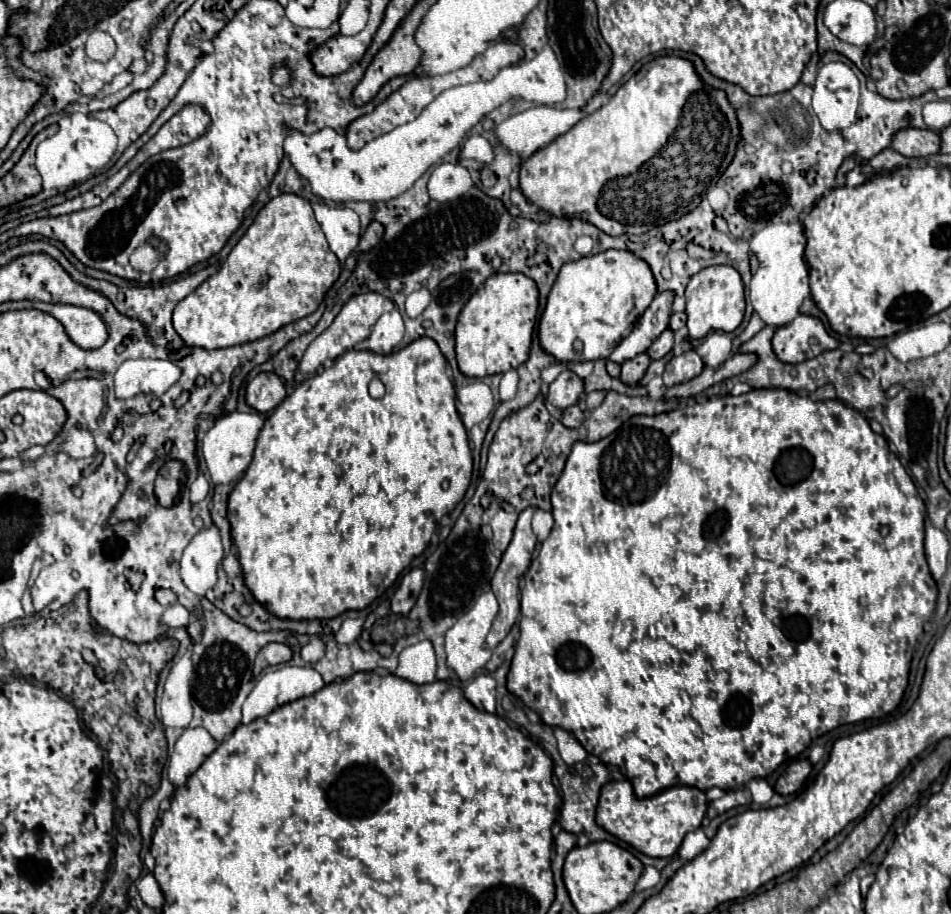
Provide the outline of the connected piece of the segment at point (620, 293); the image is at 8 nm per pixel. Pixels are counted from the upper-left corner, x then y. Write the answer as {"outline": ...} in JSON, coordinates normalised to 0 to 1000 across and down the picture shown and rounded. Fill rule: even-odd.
{"outline":[[[640,272],[594,288],[577,318],[573,340],[567,349],[567,377],[590,399],[640,393],[645,382],[678,342],[689,321],[691,312],[682,290],[661,275]],[[607,371],[613,375],[611,388],[605,388],[603,384],[603,373]]]}

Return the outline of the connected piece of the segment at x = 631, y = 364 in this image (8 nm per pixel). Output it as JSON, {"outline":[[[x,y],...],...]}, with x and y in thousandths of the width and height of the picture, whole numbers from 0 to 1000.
{"outline":[[[674,386],[674,388],[670,388],[670,391],[666,391],[666,393],[661,393],[661,395],[657,395],[655,399],[653,399],[653,419],[657,419],[657,421],[670,421],[672,417],[674,417],[674,412],[678,410],[678,404],[682,402],[682,391],[678,388],[678,386]]]}

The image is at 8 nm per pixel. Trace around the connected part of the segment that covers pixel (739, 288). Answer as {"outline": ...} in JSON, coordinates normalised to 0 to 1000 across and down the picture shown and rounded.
{"outline":[[[750,290],[729,301],[720,316],[720,345],[725,371],[739,371],[746,362],[773,362],[783,345],[783,323],[779,301],[769,290]]]}

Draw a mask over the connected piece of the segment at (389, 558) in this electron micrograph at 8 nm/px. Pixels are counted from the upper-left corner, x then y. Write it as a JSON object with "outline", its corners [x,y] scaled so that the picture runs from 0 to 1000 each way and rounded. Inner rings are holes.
{"outline":[[[443,369],[420,382],[411,388],[396,388],[390,384],[365,384],[356,393],[352,393],[348,404],[340,404],[331,408],[327,415],[314,419],[310,428],[291,443],[270,478],[266,504],[256,518],[253,526],[241,539],[239,568],[243,574],[243,588],[249,596],[249,609],[256,625],[258,640],[266,647],[266,655],[274,660],[285,673],[293,677],[352,677],[363,668],[380,668],[388,664],[407,642],[415,638],[415,633],[432,618],[432,614],[445,605],[453,585],[457,583],[464,566],[472,561],[489,542],[497,515],[497,500],[491,487],[491,474],[478,447],[478,426],[470,410],[470,397],[460,375],[451,369]],[[390,415],[399,415],[405,421],[405,432],[401,437],[392,437],[388,432]]]}

